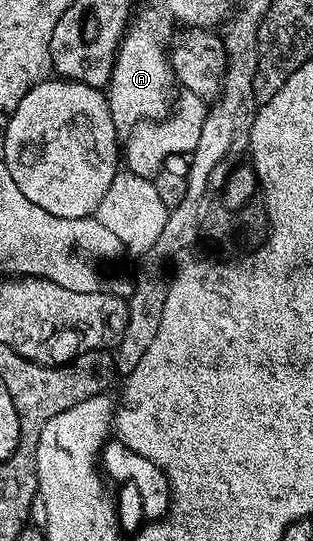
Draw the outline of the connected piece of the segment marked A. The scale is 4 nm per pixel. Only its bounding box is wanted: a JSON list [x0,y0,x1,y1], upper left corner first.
[107,22,175,129]

